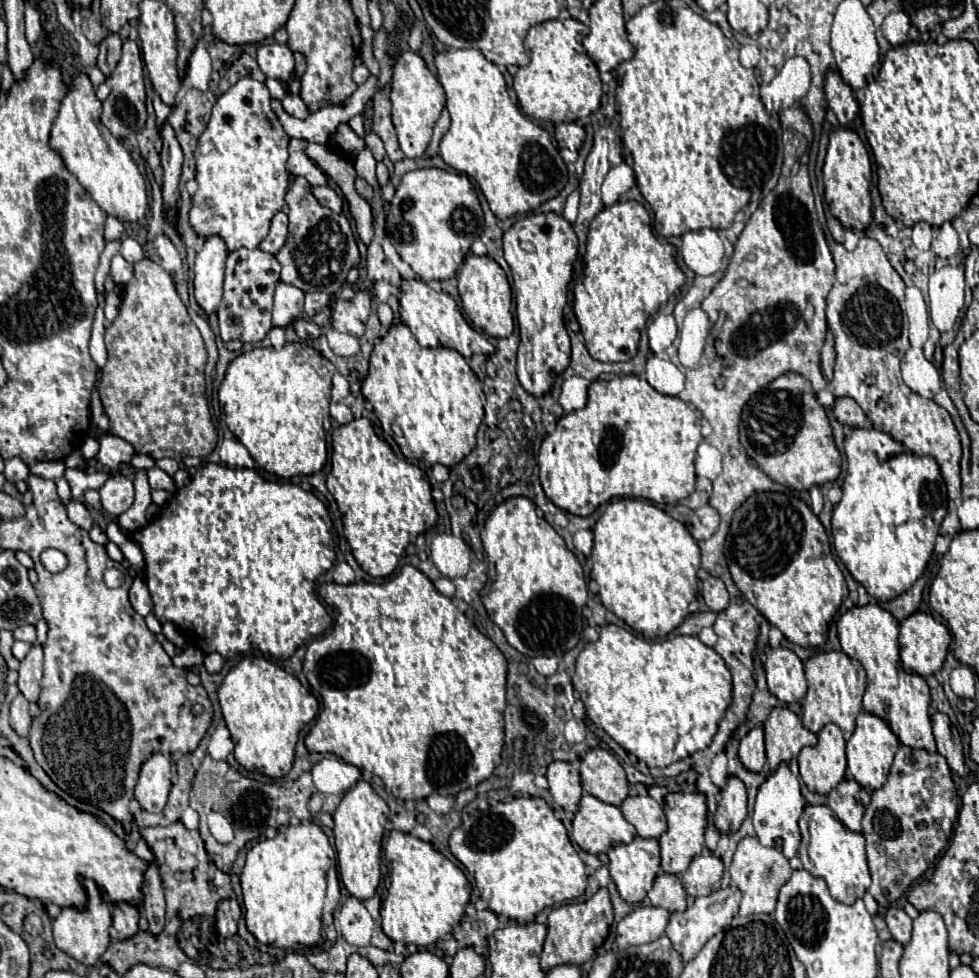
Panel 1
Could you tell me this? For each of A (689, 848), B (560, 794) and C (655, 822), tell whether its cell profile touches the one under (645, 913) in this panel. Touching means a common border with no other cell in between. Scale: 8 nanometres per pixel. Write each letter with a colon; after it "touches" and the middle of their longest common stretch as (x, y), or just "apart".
A: apart
B: apart
C: apart

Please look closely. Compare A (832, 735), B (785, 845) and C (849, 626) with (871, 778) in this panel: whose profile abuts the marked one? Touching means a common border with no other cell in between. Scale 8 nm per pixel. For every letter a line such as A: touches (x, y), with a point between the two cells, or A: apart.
A: touches (845, 756)
B: apart
C: touches (885, 722)

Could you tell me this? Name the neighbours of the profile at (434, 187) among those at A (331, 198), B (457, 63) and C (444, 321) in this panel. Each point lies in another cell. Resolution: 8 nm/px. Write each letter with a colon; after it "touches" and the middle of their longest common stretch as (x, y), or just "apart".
A: apart
B: touches (463, 173)
C: touches (424, 281)

